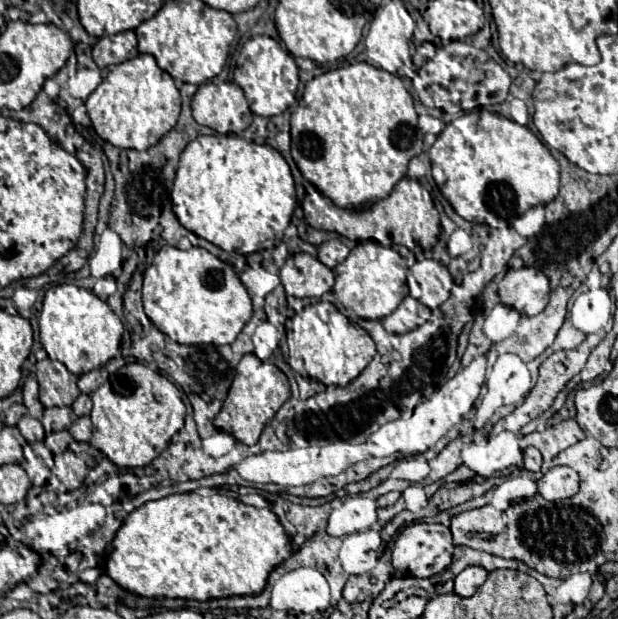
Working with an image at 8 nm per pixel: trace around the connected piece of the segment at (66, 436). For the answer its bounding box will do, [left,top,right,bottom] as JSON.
[44,431,72,453]

